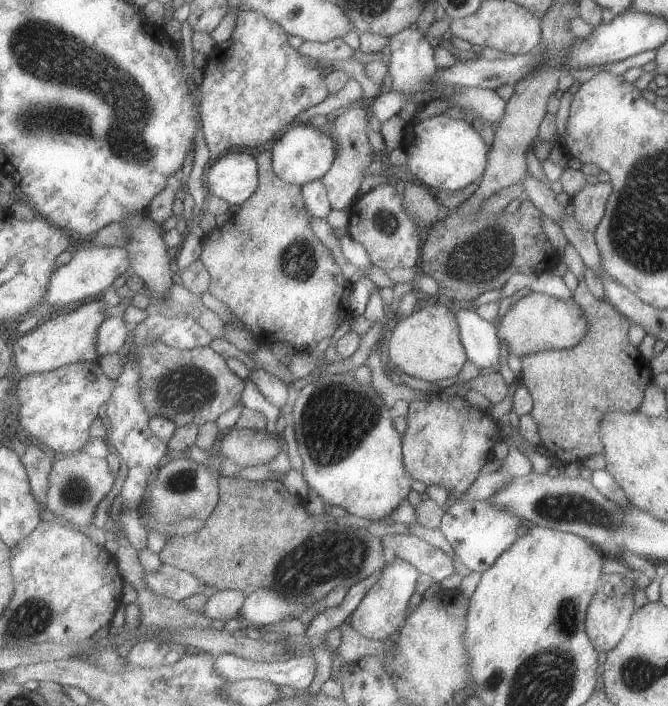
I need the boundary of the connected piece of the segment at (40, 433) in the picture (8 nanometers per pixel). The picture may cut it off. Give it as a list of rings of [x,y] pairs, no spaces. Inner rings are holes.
[[[98,360],[64,365],[43,373],[32,373],[17,384],[13,399],[19,407],[20,423],[40,439],[55,456],[78,452],[93,439],[92,427],[100,416],[100,408],[108,404],[119,380],[112,379]]]

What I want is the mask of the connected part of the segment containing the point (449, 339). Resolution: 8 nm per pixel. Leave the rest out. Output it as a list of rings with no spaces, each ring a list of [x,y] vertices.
[[[438,301],[432,306],[416,311],[412,316],[404,317],[395,328],[391,339],[384,344],[384,348],[388,358],[400,370],[410,376],[432,383],[456,376],[462,370],[466,361],[468,361],[466,347],[463,345],[460,334],[458,319],[450,310],[450,305],[438,304]]]

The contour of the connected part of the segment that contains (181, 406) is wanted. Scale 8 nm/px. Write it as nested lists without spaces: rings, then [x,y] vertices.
[[[154,341],[141,353],[143,366],[142,386],[143,399],[153,416],[171,418],[179,426],[196,423],[206,425],[207,422],[217,421],[223,414],[244,406],[247,380],[236,374],[229,365],[229,359],[224,358],[214,348],[196,347],[195,349],[177,349],[168,346],[165,342]]]

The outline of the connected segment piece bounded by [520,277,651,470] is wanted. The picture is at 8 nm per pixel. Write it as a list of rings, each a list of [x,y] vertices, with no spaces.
[[[580,277],[578,286],[572,294],[573,299],[583,310],[588,321],[585,339],[569,349],[548,349],[524,355],[523,371],[520,383],[530,391],[533,398],[532,418],[536,421],[541,442],[550,452],[550,456],[574,470],[586,461],[591,454],[603,454],[600,436],[600,421],[608,411],[635,411],[644,400],[647,387],[648,362],[629,339],[631,320],[621,313],[608,299],[600,300],[589,291],[585,277]]]

